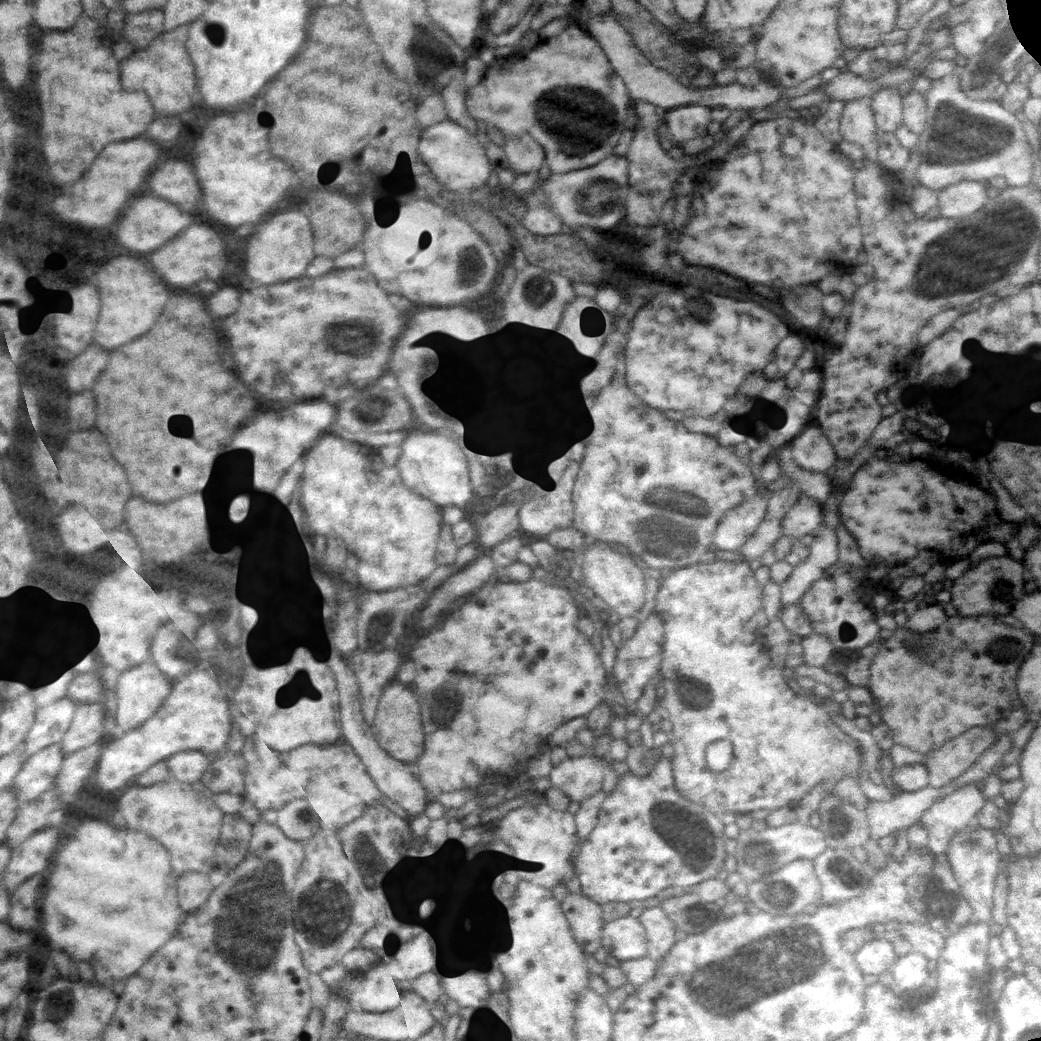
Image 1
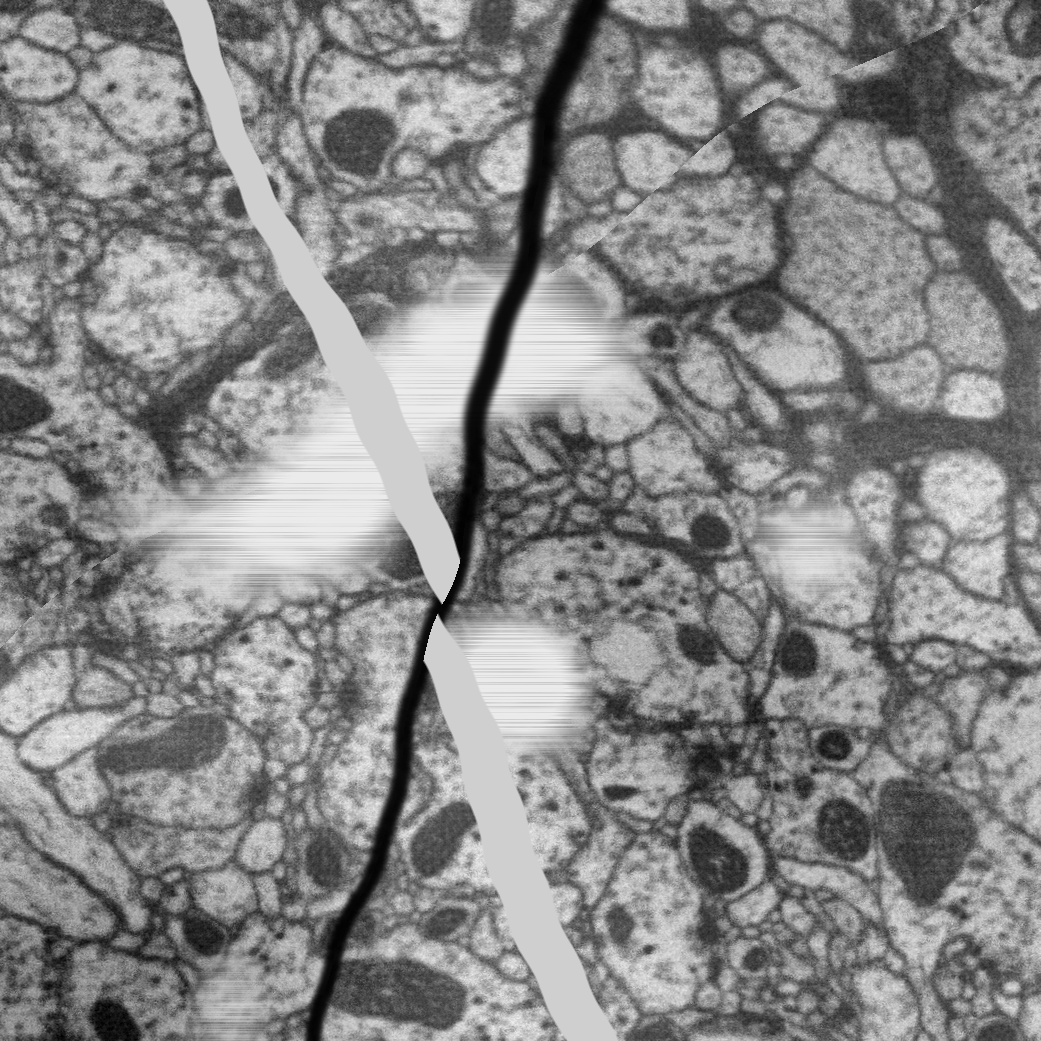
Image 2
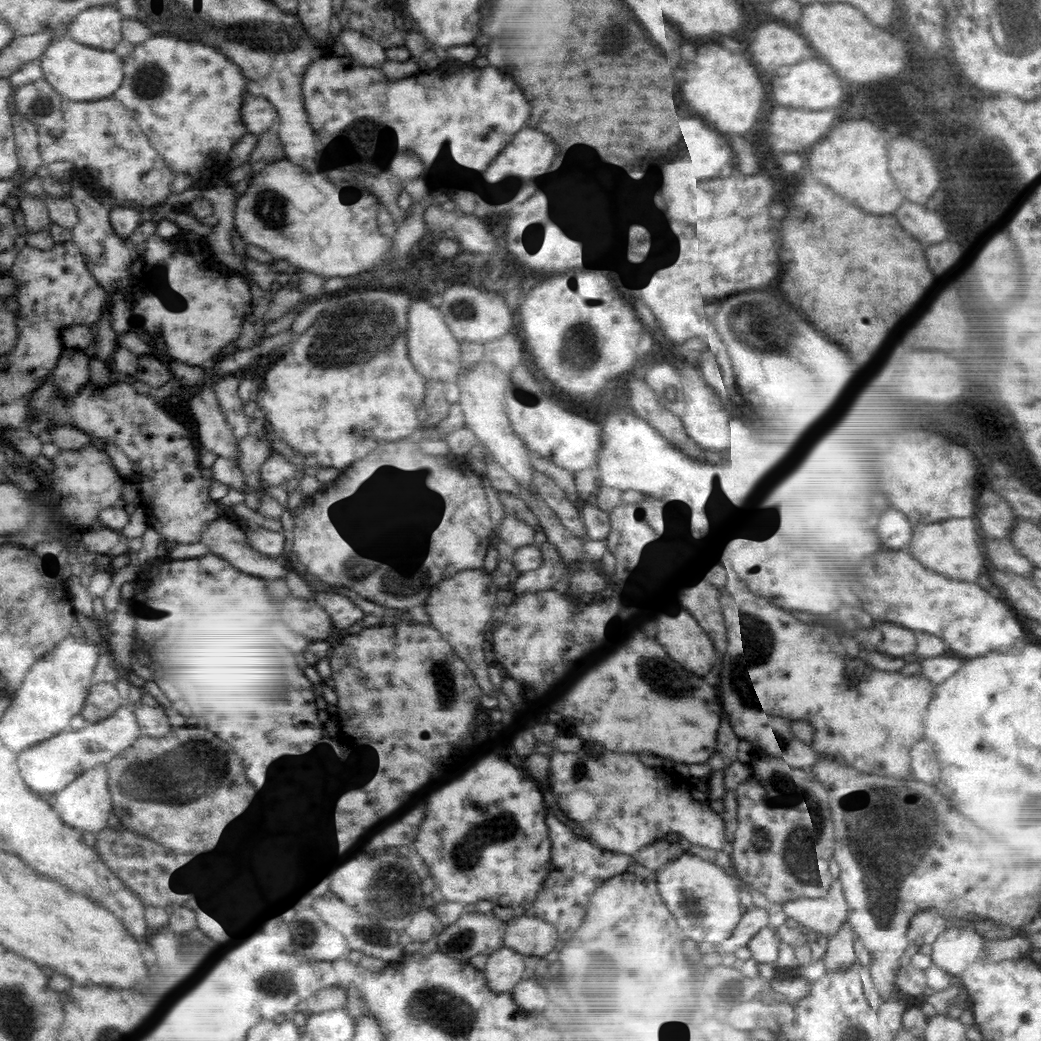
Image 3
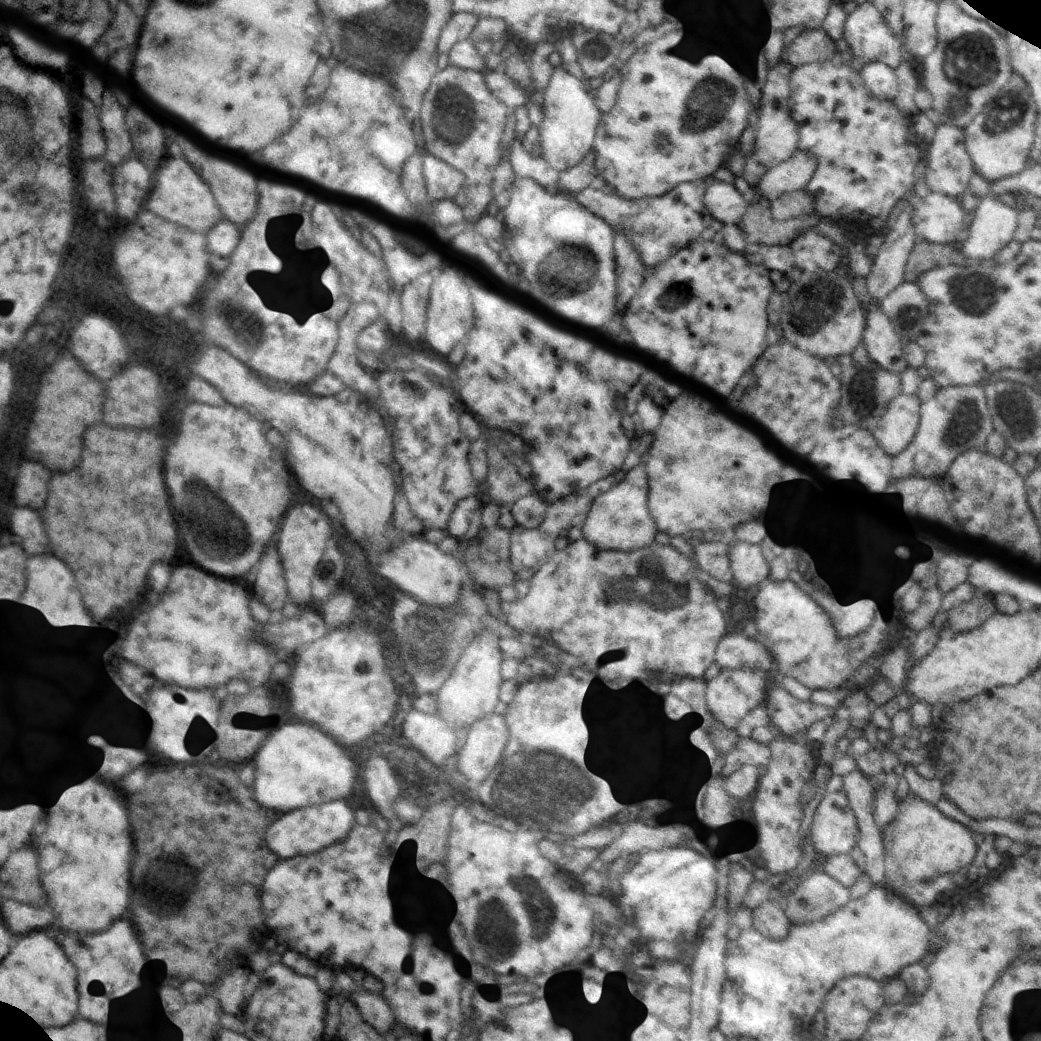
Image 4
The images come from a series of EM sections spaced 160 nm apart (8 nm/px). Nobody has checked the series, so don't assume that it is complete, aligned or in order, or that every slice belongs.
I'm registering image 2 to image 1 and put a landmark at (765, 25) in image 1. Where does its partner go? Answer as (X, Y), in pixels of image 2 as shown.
(116, 121)

